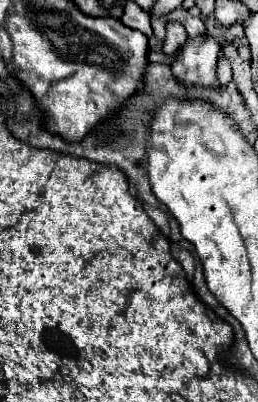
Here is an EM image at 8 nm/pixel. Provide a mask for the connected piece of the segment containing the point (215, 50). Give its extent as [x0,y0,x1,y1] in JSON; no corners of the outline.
[173,36,221,88]

